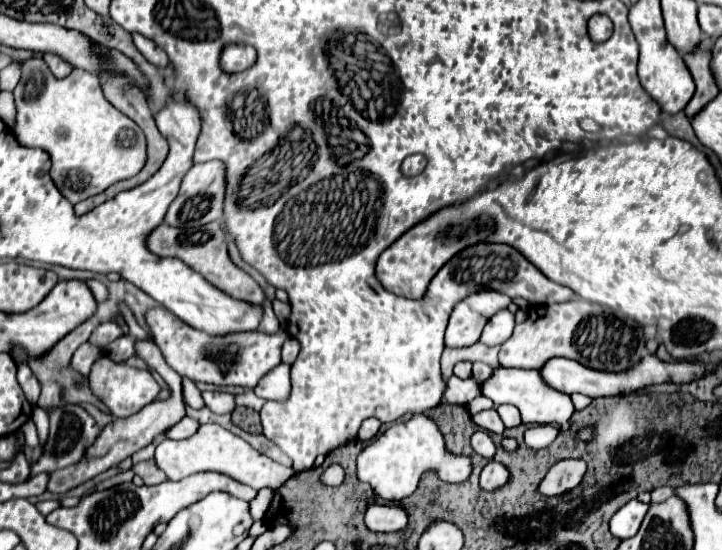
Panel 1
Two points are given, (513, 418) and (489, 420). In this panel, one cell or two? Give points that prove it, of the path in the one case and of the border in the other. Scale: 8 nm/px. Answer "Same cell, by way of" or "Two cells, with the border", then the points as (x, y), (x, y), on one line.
Two cells, with the border (495, 408), (497, 410), (497, 413), (499, 414), (499, 417), (501, 417), (501, 419), (503, 420), (503, 423), (505, 424), (506, 428)

